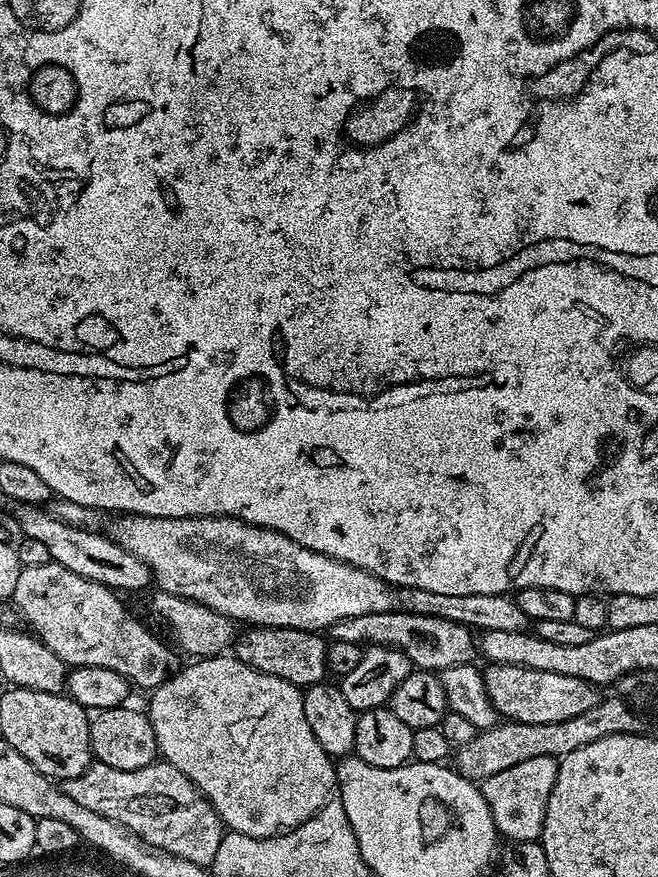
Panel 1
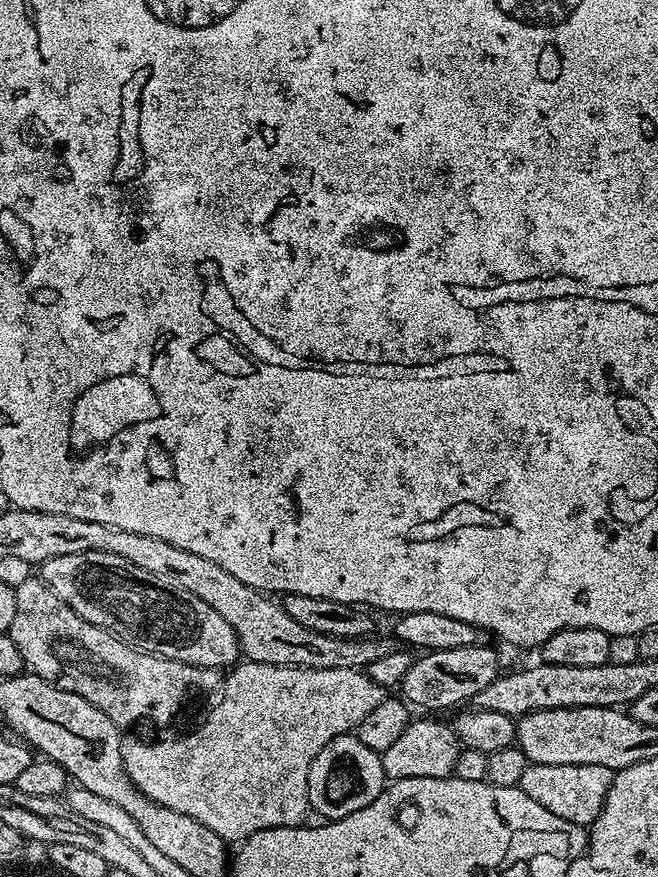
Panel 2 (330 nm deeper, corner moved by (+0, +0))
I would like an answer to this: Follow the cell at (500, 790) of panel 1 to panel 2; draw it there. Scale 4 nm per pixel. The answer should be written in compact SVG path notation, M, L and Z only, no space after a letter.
M528 764L526 770L522 770L518 786L526 794L526 798L534 798L534 802L538 802L542 810L550 810L550 814L558 814L558 818L566 818L566 822L590 826L596 821L604 805L613 775L613 769L606 766Z

